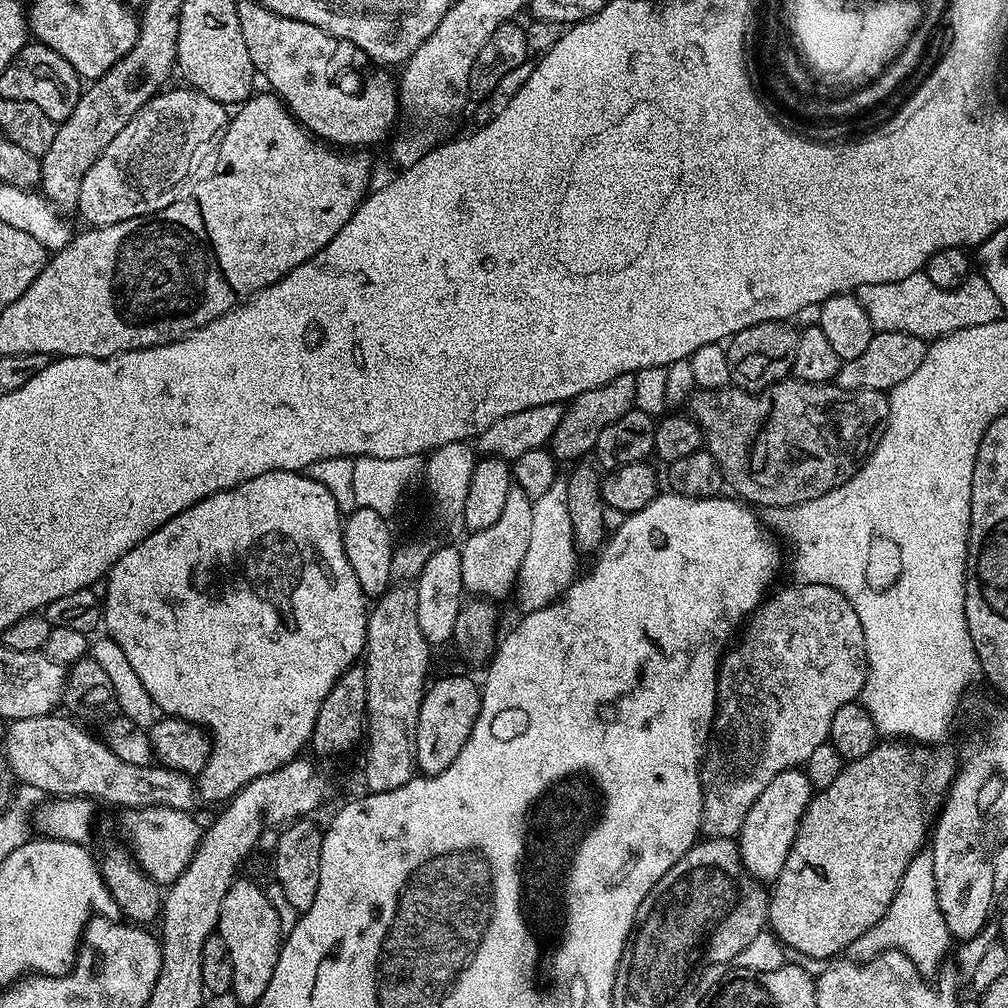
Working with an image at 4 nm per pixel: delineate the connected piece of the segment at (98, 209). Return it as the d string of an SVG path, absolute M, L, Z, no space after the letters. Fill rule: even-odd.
M179 86L173 92L161 91L118 130L118 138L100 152L100 157L94 162L80 183L76 208L85 220L85 225L101 228L118 222L126 222L130 218L152 216L158 210L178 199L180 187L189 183L188 175L196 172L204 164L204 159L211 157L220 147L220 137L228 127L230 112L225 105L214 102L214 98L206 98L206 94L197 92L194 88Z

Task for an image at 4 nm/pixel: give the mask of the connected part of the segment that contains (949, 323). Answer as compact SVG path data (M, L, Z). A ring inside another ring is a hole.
M918 271L910 278L902 278L898 282L862 286L856 289L854 295L860 301L862 310L866 310L866 315L869 316L876 332L904 331L906 334L920 336L925 342L936 340L954 330L966 330L970 326L986 326L986 322L1001 319L1006 312L1002 302L998 302L998 294L990 290L988 283L979 274L969 275L964 284L954 290L942 290L934 286L934 282L930 282L930 278L926 278L923 271Z

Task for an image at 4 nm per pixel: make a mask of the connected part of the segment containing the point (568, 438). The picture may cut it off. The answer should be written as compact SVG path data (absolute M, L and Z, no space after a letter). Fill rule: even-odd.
M627 372L610 382L606 386L598 386L594 390L586 390L586 394L578 394L564 408L562 422L558 422L558 430L554 430L550 441L550 451L557 461L579 461L593 451L598 442L598 434L610 426L610 422L618 422L622 414L626 414L635 404L635 378L633 373Z

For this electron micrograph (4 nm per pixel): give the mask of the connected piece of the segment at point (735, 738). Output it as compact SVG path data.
M803 582L793 585L793 588L773 591L748 617L738 639L720 657L720 668L716 672L716 717L700 770L704 787L700 830L705 837L739 837L742 822L746 822L750 806L758 802L758 794L762 794L782 770L804 766L818 746L829 743L834 714L838 714L842 706L861 699L866 657L862 622L858 622L854 606L830 586Z

